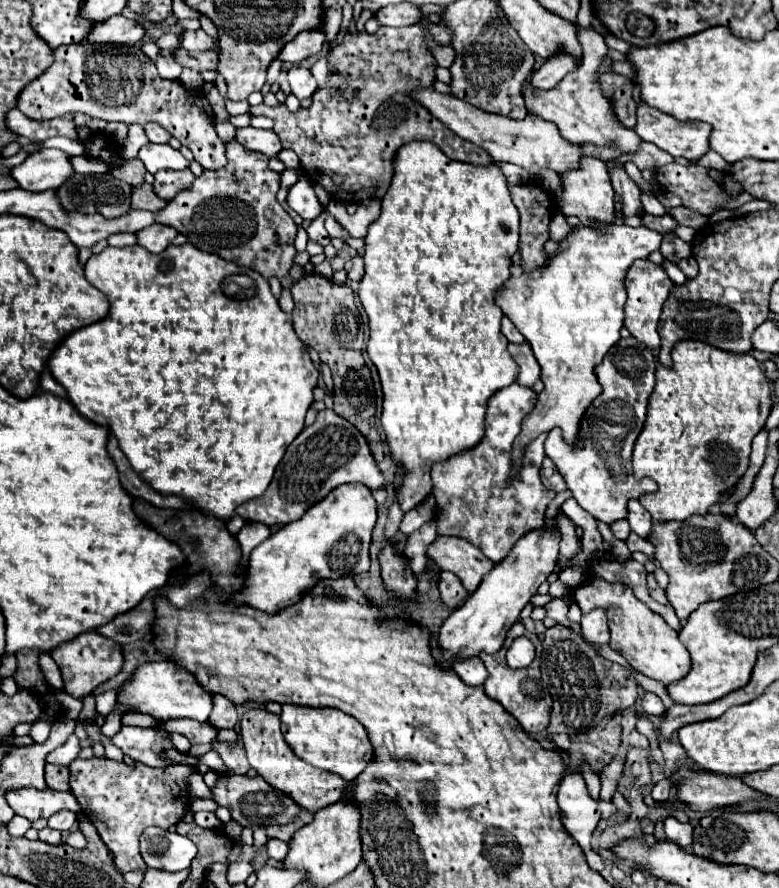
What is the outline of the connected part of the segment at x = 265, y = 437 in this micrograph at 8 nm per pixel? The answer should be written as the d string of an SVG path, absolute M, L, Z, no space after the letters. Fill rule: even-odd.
M134 244L124 248L112 248L108 246L104 252L94 254L86 266L86 280L104 292L110 302L110 314L90 326L84 326L82 330L72 332L52 354L48 360L50 374L66 388L68 400L76 406L76 410L86 416L88 420L110 426L114 436L118 438L118 444L126 458L130 460L134 472L142 476L146 482L152 484L154 490L160 494L174 494L186 500L192 500L198 508L212 512L216 518L232 518L236 506L244 504L246 500L262 496L262 492L268 488L274 470L278 462L282 460L286 448L292 444L292 440L302 432L304 428L304 416L314 402L312 390L318 386L318 370L310 360L310 354L306 350L306 344L296 336L292 328L292 316L282 312L278 306L278 300L270 292L268 280L252 270L240 268L234 262L226 262L224 258L216 254L208 254L198 250L192 244L182 246L170 246L162 254L150 254L146 248Z

